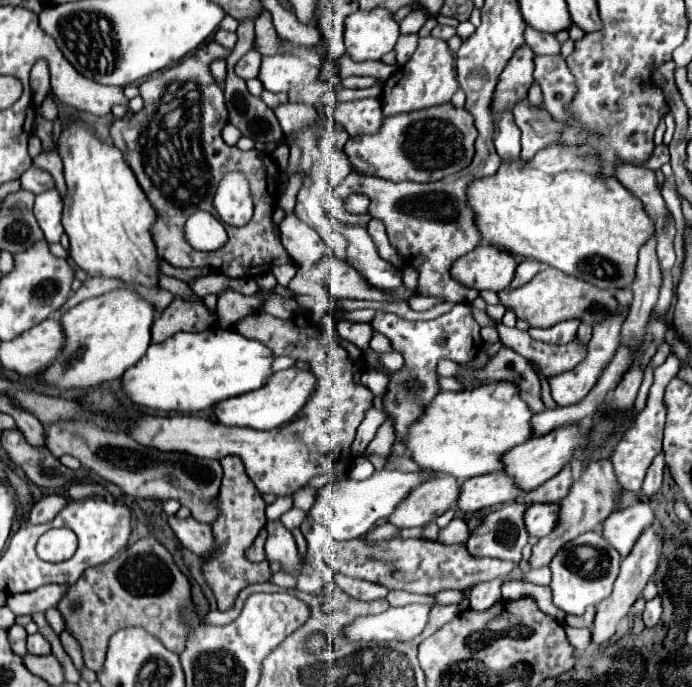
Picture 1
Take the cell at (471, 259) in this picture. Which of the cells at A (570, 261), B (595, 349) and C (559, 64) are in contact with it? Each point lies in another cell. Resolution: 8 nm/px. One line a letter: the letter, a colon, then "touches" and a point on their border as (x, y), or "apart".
A: touches (501, 248)
B: apart
C: apart

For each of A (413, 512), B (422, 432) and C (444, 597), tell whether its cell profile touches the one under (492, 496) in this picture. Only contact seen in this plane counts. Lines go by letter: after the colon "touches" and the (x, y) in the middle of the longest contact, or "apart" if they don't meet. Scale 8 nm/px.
A: touches (458, 495)
B: touches (482, 474)
C: apart

